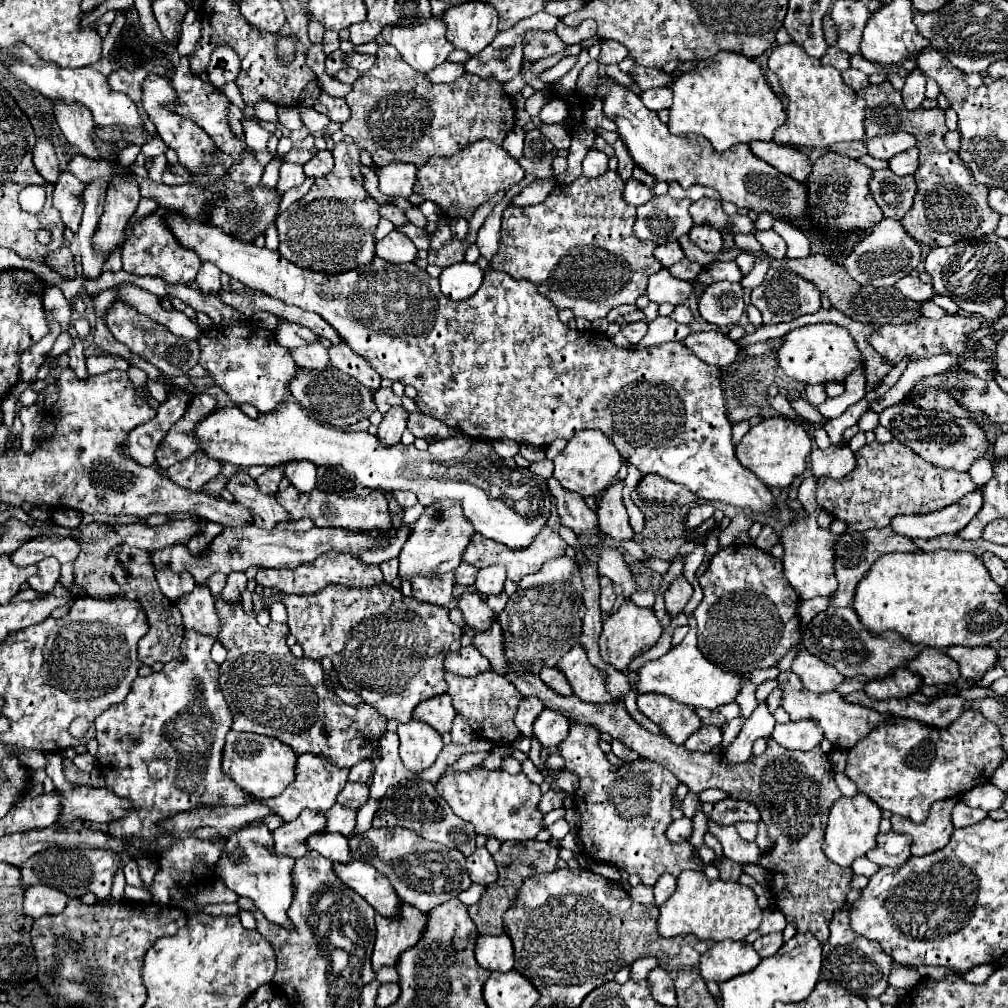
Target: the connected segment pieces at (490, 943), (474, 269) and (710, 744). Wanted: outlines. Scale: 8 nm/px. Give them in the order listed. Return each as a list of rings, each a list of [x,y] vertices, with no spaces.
[[[479,936],[475,944],[475,960],[487,970],[513,970],[513,944],[509,936]]]
[[[459,262],[449,268],[445,268],[439,276],[441,292],[451,300],[465,300],[473,296],[481,282],[483,282],[483,270],[477,264]]]
[[[703,726],[701,730],[697,730],[695,734],[691,734],[685,742],[685,748],[689,752],[701,752],[701,754],[709,754],[713,752],[715,746],[721,744],[721,730],[717,726]]]

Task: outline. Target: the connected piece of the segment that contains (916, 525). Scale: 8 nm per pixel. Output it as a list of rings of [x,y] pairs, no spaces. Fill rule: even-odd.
[[[981,490],[969,492],[957,504],[943,508],[931,514],[913,514],[913,516],[895,516],[891,528],[909,538],[935,538],[941,534],[959,534],[971,518],[981,510],[983,496]]]

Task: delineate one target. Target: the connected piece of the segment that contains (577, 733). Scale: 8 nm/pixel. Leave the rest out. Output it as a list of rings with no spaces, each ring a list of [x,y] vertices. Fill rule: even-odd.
[[[573,722],[569,728],[569,736],[563,740],[563,744],[559,744],[559,754],[565,758],[567,762],[567,770],[579,776],[579,788],[575,790],[575,806],[581,814],[581,824],[579,824],[579,840],[583,842],[583,852],[593,856],[599,862],[611,862],[613,866],[629,872],[629,874],[637,874],[641,878],[641,884],[645,886],[653,886],[657,882],[657,878],[665,872],[677,876],[683,870],[697,870],[703,872],[703,864],[705,862],[693,862],[693,854],[695,848],[685,848],[681,844],[671,844],[665,836],[669,824],[671,824],[671,808],[673,808],[673,800],[671,794],[675,792],[679,780],[665,770],[663,766],[659,766],[657,762],[651,760],[635,760],[625,768],[615,768],[613,764],[607,762],[605,752],[599,748],[599,732],[595,728],[589,728],[585,724],[577,724]]]

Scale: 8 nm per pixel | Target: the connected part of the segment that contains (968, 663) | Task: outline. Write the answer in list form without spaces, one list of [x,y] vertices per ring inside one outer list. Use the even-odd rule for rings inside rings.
[[[953,646],[947,650],[947,654],[959,664],[961,676],[965,680],[975,680],[985,676],[985,672],[995,668],[995,662],[999,660],[997,650],[991,646],[979,646],[979,648]]]

